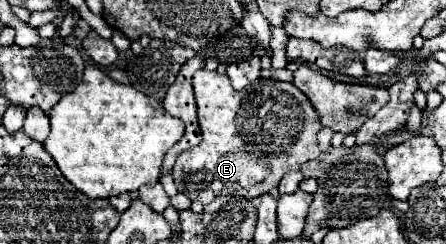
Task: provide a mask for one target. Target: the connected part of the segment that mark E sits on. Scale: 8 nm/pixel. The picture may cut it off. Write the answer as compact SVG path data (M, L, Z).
M197 70L193 74L193 90L197 100L197 118L203 140L177 156L173 166L173 180L181 194L191 200L199 200L201 204L209 204L217 196L243 196L257 198L271 188L279 186L279 180L287 172L297 172L305 162L315 160L321 152L317 146L317 132L321 130L321 122L313 112L307 96L297 90L291 82L279 80L263 80L249 84L245 90L237 92L231 86L229 76L209 70Z

